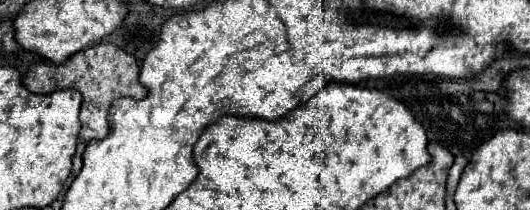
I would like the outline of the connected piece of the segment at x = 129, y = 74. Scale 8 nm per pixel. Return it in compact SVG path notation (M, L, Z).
M108 42L80 50L78 54L72 54L64 64L58 64L58 66L52 62L36 62L30 66L30 70L24 78L24 86L30 92L50 94L50 92L62 90L62 88L76 88L82 92L82 112L80 112L82 130L80 130L78 148L74 154L74 168L71 170L74 176L82 168L82 152L84 152L86 144L90 140L102 140L108 134L108 108L110 108L110 104L122 96L146 98L148 88L138 82L138 74L140 74L140 66L138 66L136 58L126 54L118 46L108 44Z

